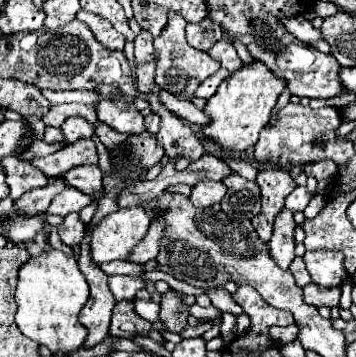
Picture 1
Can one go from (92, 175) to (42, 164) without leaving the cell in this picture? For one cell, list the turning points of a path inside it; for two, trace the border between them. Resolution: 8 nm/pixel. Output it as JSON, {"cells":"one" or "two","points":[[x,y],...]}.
{"cells":"two","points":[[63,177],[63,175],[66,175],[66,172],[69,172],[72,168],[77,168],[78,166],[83,165],[98,165]]}

